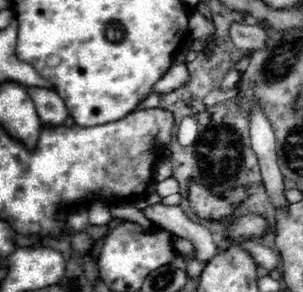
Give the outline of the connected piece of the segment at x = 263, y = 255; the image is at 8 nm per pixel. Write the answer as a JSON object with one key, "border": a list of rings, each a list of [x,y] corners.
{"border":[[[250,240],[250,242],[244,242],[244,248],[252,254],[252,258],[256,260],[256,264],[262,266],[262,268],[266,268],[268,272],[278,266],[278,254],[274,250],[270,250],[270,248],[266,248],[264,244]]]}

